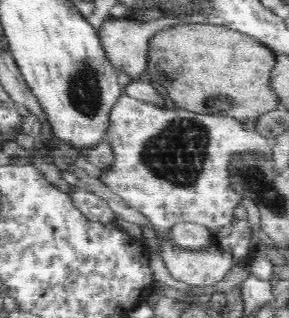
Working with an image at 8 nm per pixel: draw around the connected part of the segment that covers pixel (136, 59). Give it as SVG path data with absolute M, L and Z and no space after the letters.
M167 16L158 20L151 20L148 23L133 23L132 20L125 18L107 18L99 28L98 36L109 61L116 69L121 69L123 73L129 75L133 80L137 80L144 77L147 59L149 59L149 41L151 41L151 37L167 28L173 28L181 24L189 25L189 23L201 23L201 19L181 19L181 17L170 18Z

